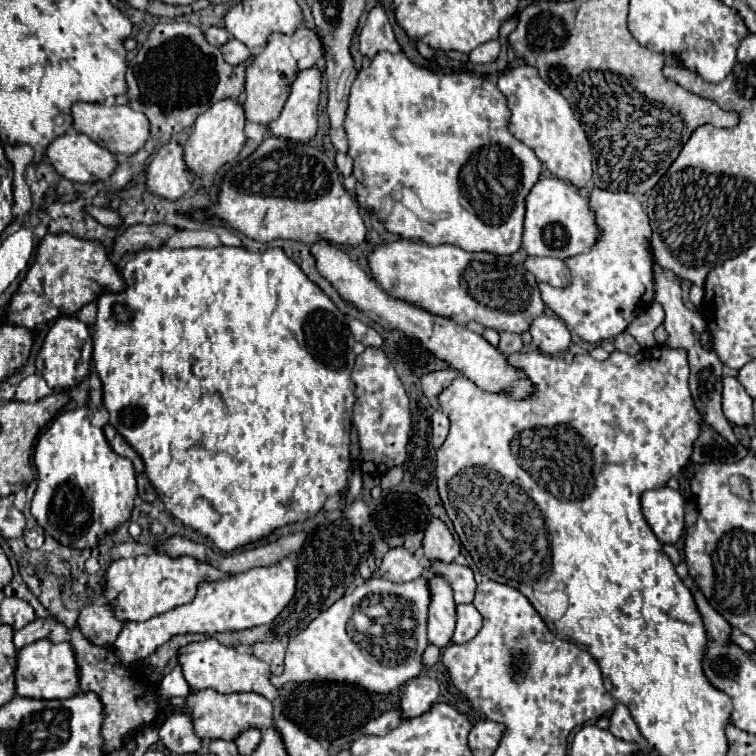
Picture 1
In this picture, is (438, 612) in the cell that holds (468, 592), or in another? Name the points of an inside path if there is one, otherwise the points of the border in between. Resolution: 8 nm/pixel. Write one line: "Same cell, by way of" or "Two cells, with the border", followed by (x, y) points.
Two cells, with the border (427, 571), (434, 573), (435, 575), (440, 575), (443, 579), (445, 579), (445, 581), (451, 586), (451, 589), (453, 590), (454, 600), (457, 604)

